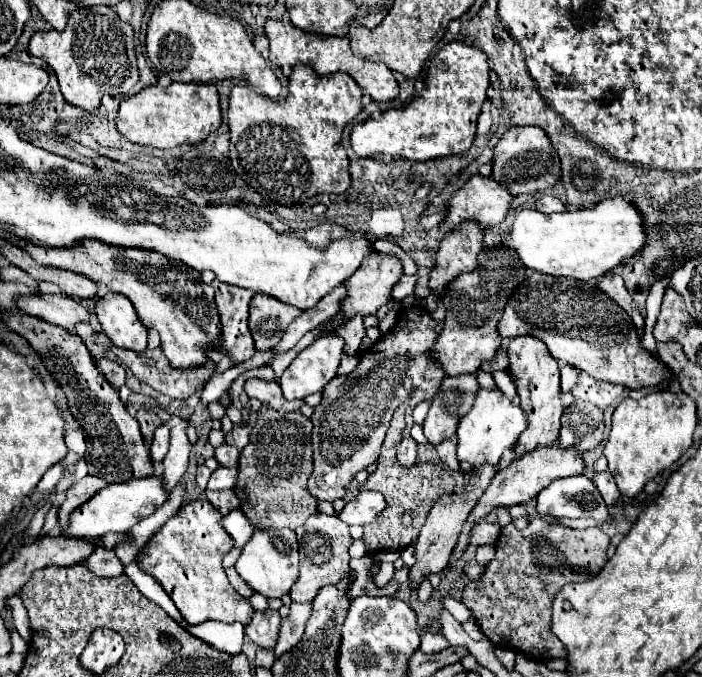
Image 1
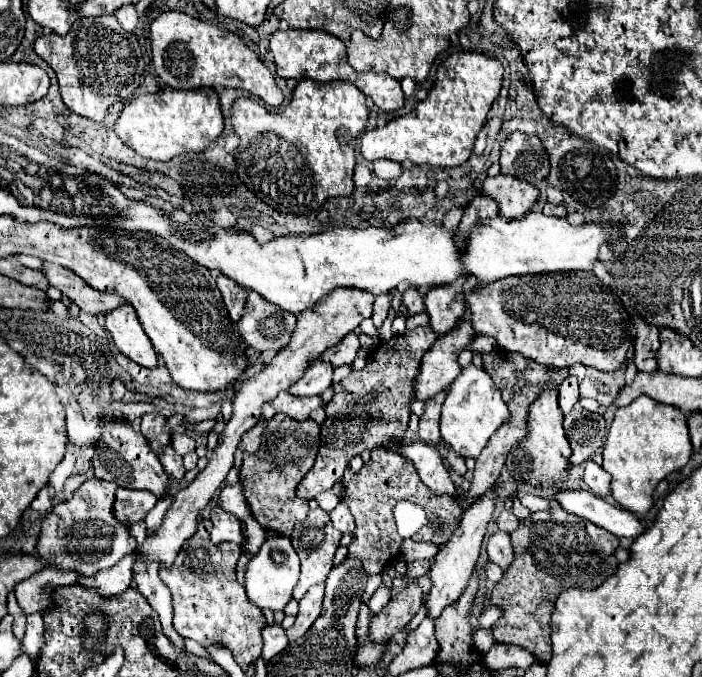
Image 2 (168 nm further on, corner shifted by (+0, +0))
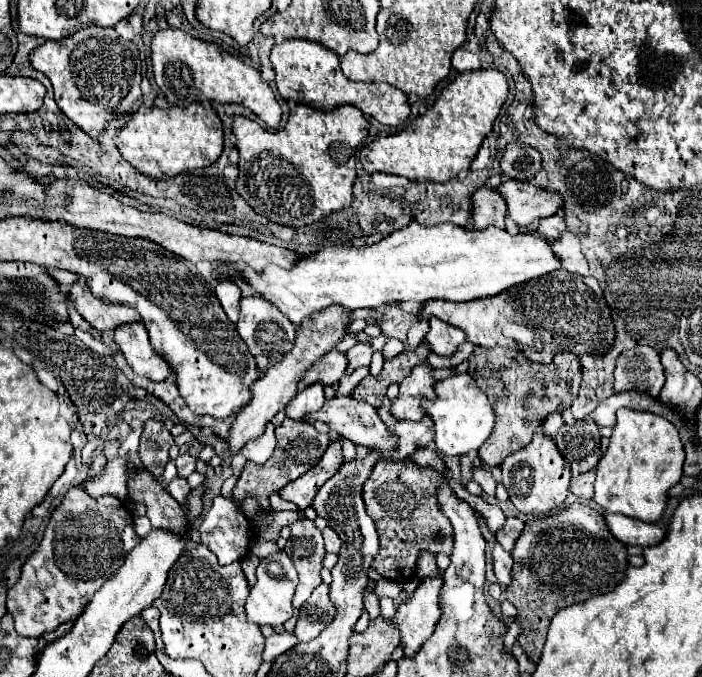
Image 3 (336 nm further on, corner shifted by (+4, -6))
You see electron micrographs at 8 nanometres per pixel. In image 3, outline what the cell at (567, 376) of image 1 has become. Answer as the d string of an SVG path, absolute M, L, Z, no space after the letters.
M550 412L544 420L544 434L550 434L550 436L556 436L556 432L560 430L560 426L564 424L564 416L562 412Z

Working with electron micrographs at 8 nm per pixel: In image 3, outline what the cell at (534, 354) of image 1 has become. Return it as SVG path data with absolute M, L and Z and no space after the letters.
M542 424L526 448L510 454L502 462L502 484L506 486L512 504L524 514L546 516L564 506L570 486L570 466L556 448L554 438L542 432Z

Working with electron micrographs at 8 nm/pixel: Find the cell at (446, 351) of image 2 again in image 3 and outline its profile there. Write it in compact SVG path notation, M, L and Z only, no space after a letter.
M422 362L412 368L412 372L400 382L400 396L392 402L392 416L398 420L422 420L424 408L422 400L436 400L434 392L434 368Z

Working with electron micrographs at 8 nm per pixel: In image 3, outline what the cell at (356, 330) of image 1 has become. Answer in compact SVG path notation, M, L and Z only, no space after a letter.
M338 350L328 352L322 360L318 360L318 364L314 364L314 368L310 368L310 372L306 372L300 390L314 382L322 382L322 384L338 382L346 374L346 366L348 366L348 356L344 352Z

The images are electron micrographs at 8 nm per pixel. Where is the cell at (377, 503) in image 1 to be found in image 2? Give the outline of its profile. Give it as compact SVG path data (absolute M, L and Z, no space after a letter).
M340 502L332 512L330 512L330 518L332 518L332 526L342 532L342 534L352 534L354 532L354 518L352 514L348 512L348 506L344 502Z

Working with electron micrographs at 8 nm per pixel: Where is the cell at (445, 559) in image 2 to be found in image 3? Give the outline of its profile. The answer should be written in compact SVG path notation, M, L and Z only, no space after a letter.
M440 576L424 578L416 592L398 606L392 622L398 624L404 656L414 656L414 652L432 636L442 616L442 606L438 602L442 584L444 580Z

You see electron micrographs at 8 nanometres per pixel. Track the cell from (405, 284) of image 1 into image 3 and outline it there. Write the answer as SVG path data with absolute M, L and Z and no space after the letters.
M356 344L356 346L352 346L348 352L348 372L352 372L352 370L356 370L356 368L360 368L360 366L370 366L370 360L372 360L372 354L374 354L374 350L372 350L372 346L370 344Z

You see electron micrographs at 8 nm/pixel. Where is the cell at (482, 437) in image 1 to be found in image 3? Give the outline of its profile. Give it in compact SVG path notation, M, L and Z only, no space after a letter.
M456 374L452 378L440 380L434 390L438 394L438 400L424 402L424 410L434 420L434 442L438 452L444 456L464 456L470 452L478 452L496 424L496 416L486 394L476 386L476 382L468 374Z

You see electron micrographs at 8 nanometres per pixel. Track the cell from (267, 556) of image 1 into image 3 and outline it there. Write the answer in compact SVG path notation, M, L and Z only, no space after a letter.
M276 552L270 554L266 558L260 560L258 568L256 568L256 586L252 586L250 596L246 600L246 616L250 622L254 624L270 624L270 626L278 626L284 624L290 616L292 616L292 596L294 596L294 588L298 584L298 576L294 570L292 560L286 556L286 552Z

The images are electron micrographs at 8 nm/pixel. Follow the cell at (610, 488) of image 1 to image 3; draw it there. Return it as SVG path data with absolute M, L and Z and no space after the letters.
M590 470L590 472L586 472L586 474L580 474L580 476L576 476L576 478L572 478L572 484L570 484L570 490L576 494L576 496L580 496L580 498L584 498L584 500L590 500L592 496L594 496L594 488L592 488L592 484L594 484L594 478L596 478L596 474Z

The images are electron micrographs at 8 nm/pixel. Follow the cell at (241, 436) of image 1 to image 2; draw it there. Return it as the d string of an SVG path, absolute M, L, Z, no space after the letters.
M261 418L260 424L254 426L252 430L248 430L242 440L240 440L240 450L244 452L258 452L260 450L260 444L262 444L262 434L266 430L266 420Z

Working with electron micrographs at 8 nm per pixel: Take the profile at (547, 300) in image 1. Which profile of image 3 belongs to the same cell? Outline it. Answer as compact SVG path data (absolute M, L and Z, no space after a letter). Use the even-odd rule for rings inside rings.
M558 270L542 278L534 278L530 282L508 288L498 296L482 300L470 300L470 302L430 300L424 304L422 314L424 318L430 318L434 314L436 318L464 330L468 342L472 342L474 346L516 348L526 356L526 360L538 364L552 364L558 352L572 352L578 358L586 354L604 356L616 340L612 314L604 300L602 288L598 286L598 280L594 276L570 274L568 270ZM510 322L532 328L536 336L534 346L522 346L506 338L502 334L502 328Z

